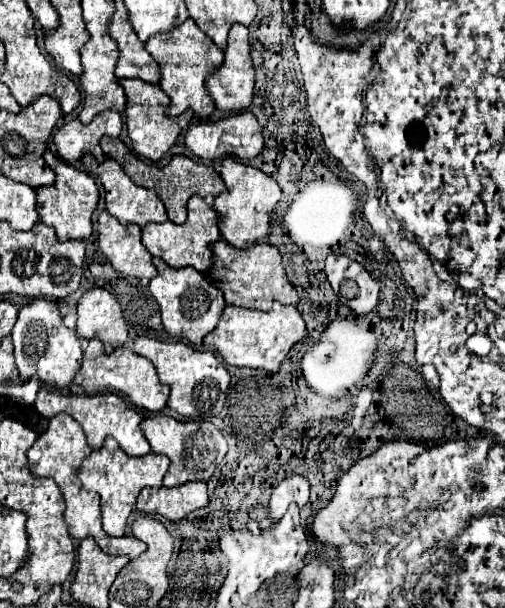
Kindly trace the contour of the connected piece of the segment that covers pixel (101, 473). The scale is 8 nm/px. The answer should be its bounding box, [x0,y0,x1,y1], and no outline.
[78,437,168,537]

